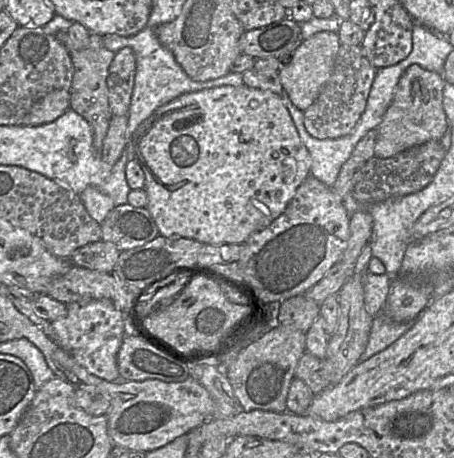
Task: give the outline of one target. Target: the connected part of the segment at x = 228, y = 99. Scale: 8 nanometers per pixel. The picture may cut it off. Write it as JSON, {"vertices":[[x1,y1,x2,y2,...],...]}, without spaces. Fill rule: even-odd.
{"vertices":[[245,85,221,86,183,94,156,109,131,134,128,141,129,157,134,158,145,175,147,193,146,209,151,214,161,236,194,239,209,245,242,244,256,231,269,226,286,209,296,190,311,174,312,159,303,144,288,109,281,96,271,91,250,88]]}

